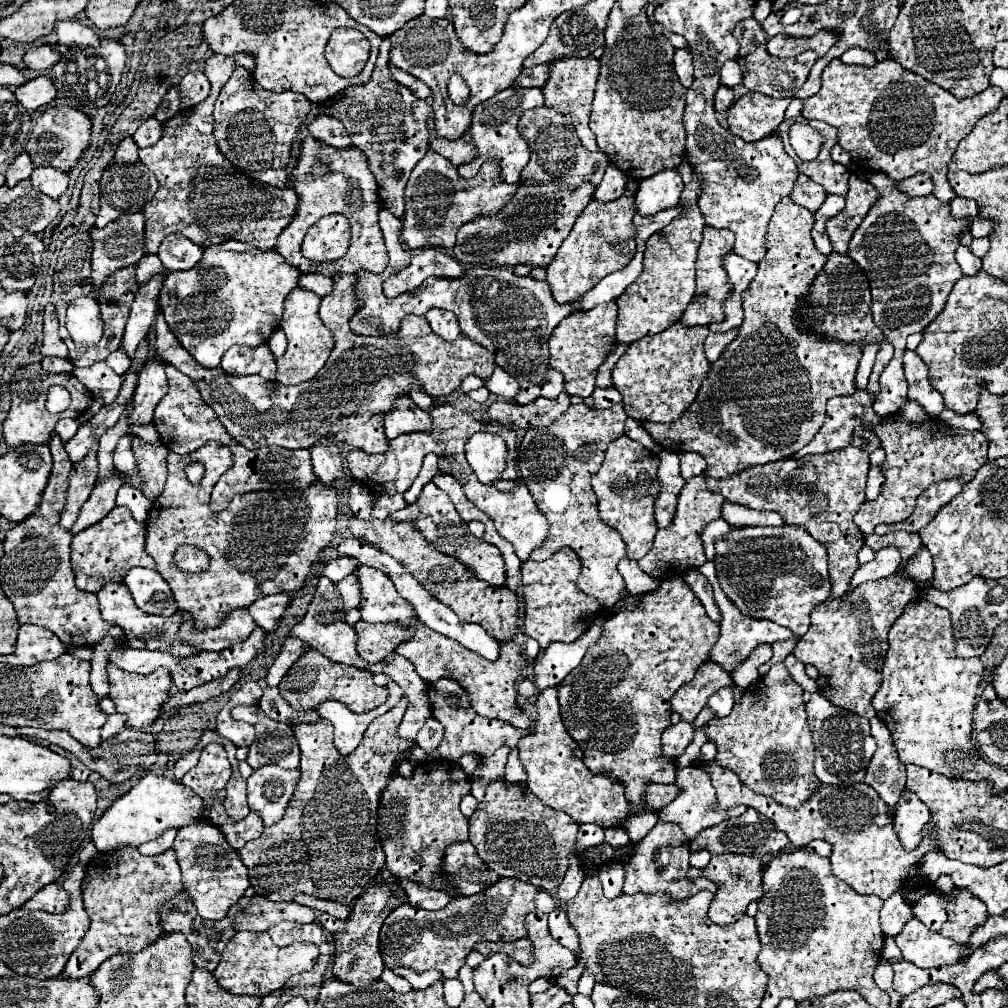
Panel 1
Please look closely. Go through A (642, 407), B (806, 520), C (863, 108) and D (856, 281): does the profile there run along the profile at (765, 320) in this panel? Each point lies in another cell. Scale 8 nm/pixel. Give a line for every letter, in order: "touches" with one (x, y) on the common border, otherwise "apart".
A: touches (686, 409)
B: touches (749, 467)
C: apart
D: touches (813, 331)

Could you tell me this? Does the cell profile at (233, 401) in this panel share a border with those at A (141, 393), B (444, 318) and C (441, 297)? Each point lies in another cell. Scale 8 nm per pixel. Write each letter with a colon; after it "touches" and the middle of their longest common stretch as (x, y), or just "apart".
A: touches (161, 358)
B: touches (437, 334)
C: touches (361, 306)

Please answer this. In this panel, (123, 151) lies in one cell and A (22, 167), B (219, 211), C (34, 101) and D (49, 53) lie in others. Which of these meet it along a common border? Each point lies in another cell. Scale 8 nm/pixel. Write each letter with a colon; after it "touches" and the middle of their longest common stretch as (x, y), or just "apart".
A: apart
B: touches (154, 176)
C: apart
D: apart

